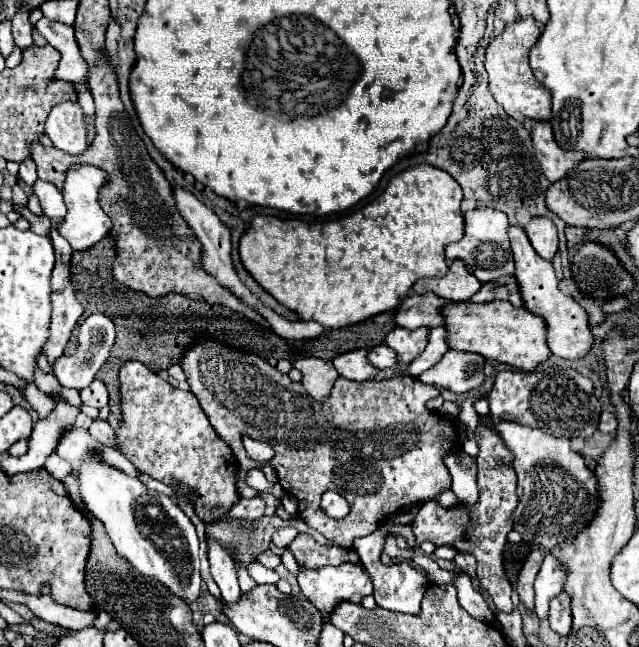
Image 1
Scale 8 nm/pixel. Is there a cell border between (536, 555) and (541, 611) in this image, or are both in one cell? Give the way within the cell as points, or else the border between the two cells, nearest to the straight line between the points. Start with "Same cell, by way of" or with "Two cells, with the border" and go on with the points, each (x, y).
Two cells, with the border (533, 611), (534, 581), (536, 581), (537, 574), (541, 569), (543, 560), (545, 559), (545, 551)

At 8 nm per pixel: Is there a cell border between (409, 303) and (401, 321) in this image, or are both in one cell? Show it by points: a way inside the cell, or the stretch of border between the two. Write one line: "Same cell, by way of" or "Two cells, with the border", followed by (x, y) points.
Same cell, by way of (402, 311)

